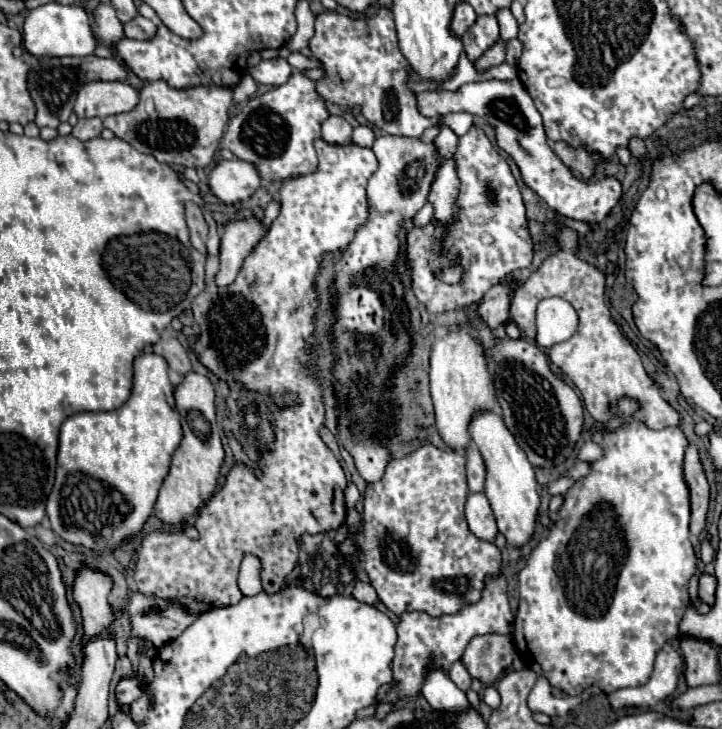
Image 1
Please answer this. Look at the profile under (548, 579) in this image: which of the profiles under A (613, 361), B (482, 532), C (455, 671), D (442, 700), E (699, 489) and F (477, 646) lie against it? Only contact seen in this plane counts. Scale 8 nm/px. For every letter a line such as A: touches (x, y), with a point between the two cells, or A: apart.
A: touches (637, 414)
B: apart
C: apart
D: apart
E: touches (689, 492)
F: touches (514, 644)

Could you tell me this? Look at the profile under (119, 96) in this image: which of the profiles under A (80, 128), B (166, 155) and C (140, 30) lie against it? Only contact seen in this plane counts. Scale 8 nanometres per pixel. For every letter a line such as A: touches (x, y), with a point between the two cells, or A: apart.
A: touches (91, 117)
B: touches (128, 110)
C: apart

